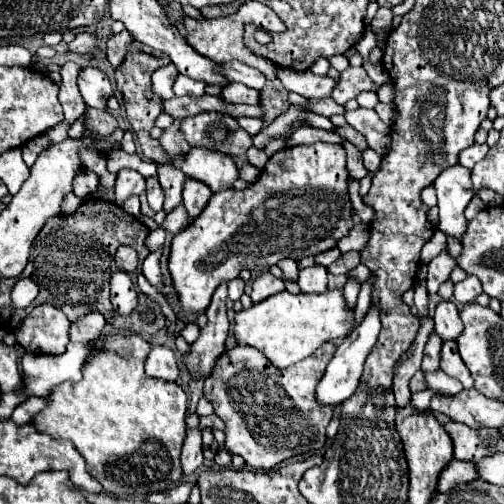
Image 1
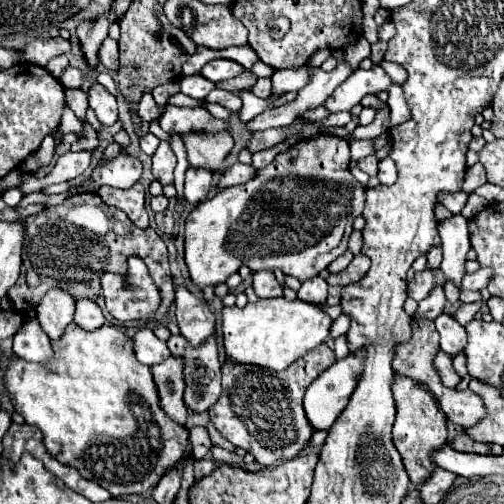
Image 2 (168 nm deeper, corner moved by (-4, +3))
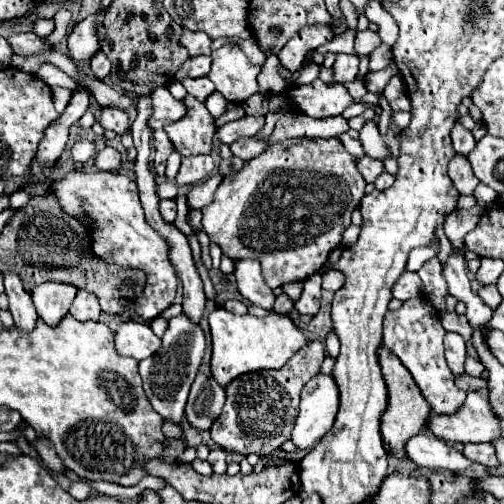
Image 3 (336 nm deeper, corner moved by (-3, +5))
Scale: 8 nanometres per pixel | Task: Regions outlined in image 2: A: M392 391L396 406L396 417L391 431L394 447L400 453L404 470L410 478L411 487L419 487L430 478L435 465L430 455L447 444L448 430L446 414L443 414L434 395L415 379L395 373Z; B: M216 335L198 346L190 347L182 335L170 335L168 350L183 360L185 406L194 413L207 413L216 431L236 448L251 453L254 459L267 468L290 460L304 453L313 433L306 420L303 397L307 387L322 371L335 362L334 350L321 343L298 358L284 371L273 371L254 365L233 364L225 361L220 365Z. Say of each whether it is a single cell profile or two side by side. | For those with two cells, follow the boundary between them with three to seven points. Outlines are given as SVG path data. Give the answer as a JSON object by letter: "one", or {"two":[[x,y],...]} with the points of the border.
{"A":"one","B":{"two":[[221,365],[221,391],[209,412]]}}

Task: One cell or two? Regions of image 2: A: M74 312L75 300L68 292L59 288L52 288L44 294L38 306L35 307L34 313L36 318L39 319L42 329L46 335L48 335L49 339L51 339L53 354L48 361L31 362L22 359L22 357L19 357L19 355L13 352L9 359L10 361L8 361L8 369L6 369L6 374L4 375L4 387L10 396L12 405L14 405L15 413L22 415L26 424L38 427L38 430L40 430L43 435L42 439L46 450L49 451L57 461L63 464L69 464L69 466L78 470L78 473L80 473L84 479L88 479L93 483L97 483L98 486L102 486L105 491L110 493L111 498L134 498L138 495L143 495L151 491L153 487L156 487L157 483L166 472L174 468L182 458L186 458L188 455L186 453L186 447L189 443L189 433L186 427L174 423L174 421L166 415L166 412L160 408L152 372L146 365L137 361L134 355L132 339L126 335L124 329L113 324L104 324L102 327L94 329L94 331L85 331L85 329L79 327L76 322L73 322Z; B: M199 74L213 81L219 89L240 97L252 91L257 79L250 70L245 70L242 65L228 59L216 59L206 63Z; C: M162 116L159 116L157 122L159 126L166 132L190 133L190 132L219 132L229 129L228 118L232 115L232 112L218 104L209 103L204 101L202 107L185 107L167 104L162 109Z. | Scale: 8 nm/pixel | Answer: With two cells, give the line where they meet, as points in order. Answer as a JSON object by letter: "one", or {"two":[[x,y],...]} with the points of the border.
{"A":{"two":[[73,322],[70,322],[65,327],[63,333],[57,339],[51,340]]},"B":{"two":[[245,70],[232,77],[218,80],[215,83]]},"C":{"two":[[202,107],[217,118],[227,120]]}}

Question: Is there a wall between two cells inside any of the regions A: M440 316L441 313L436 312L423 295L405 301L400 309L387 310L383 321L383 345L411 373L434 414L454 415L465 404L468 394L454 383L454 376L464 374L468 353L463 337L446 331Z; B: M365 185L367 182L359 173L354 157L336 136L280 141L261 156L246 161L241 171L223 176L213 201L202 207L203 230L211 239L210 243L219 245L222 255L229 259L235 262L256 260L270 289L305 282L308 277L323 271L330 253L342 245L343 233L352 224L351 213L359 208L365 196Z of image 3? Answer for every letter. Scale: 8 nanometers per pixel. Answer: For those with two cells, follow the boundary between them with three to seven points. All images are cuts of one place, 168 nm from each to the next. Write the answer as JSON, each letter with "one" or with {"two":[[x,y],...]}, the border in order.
{"A":{"two":[[446,331],[443,335],[443,356],[453,376]]},"B":"one"}

